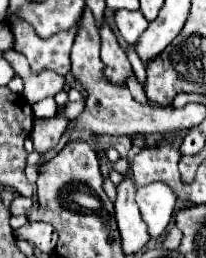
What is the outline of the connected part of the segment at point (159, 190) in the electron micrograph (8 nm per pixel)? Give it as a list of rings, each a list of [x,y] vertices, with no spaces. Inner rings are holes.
[[[151,183],[137,189],[137,205],[141,209],[141,215],[149,227],[151,237],[159,237],[173,215],[177,195],[167,183]]]

